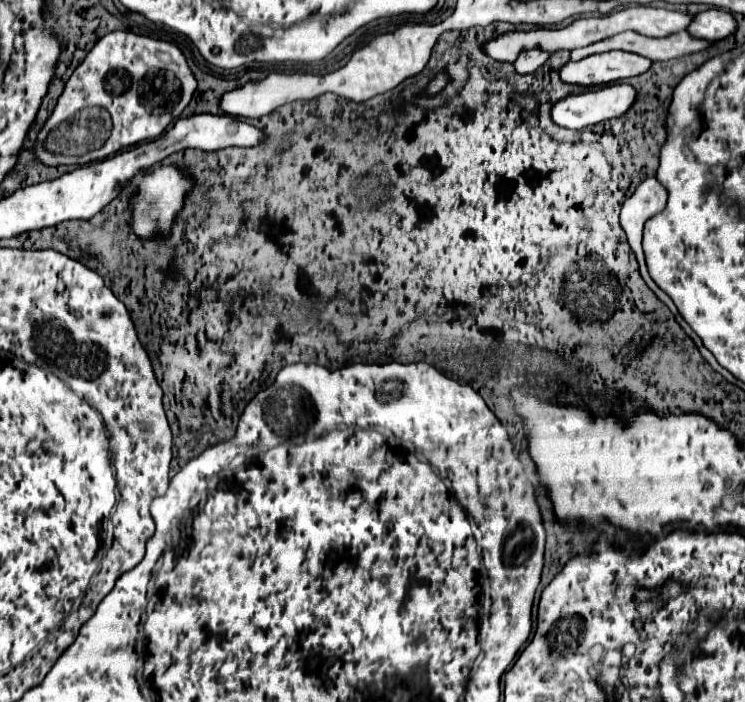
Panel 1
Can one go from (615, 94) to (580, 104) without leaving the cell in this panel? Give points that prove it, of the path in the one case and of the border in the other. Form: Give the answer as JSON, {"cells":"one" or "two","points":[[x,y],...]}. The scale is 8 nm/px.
{"cells":"one","points":[[597,103]]}

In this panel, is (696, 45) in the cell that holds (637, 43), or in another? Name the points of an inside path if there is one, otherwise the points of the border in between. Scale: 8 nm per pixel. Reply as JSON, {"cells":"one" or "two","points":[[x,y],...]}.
{"cells":"one","points":[[666,45]]}

